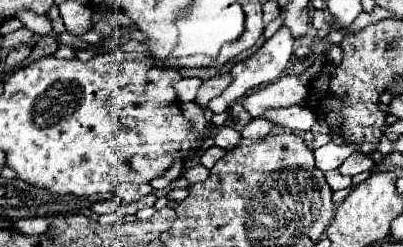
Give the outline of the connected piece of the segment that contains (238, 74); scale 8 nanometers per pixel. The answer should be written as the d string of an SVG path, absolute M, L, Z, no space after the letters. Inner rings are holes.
M283 25L271 39L265 41L265 45L263 45L257 53L253 53L251 57L247 57L245 61L237 63L237 65L231 69L233 83L231 83L219 97L215 97L215 99L209 101L209 109L211 109L213 113L223 113L235 99L243 97L249 89L255 89L255 87L259 87L261 83L267 85L267 83L275 81L275 79L285 71L285 67L287 67L287 63L289 63L289 59L291 59L291 55L293 55L293 41L295 41L295 39L293 39L289 27Z

